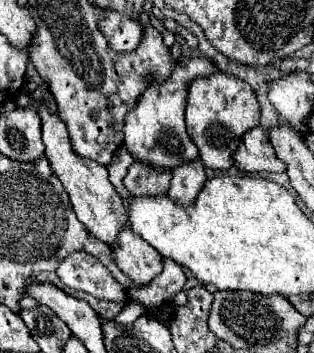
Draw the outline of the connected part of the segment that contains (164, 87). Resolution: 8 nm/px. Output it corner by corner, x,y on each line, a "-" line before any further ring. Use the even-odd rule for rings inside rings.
182,58
178,68
172,72
170,80
164,84
150,86
138,100
138,106
128,112
124,124
124,146
132,154
134,160
150,164
158,172
178,168
180,164
188,164
198,160
198,148
190,140
184,122
184,108
188,96
188,82
198,76
212,76
218,72
218,66
208,58

